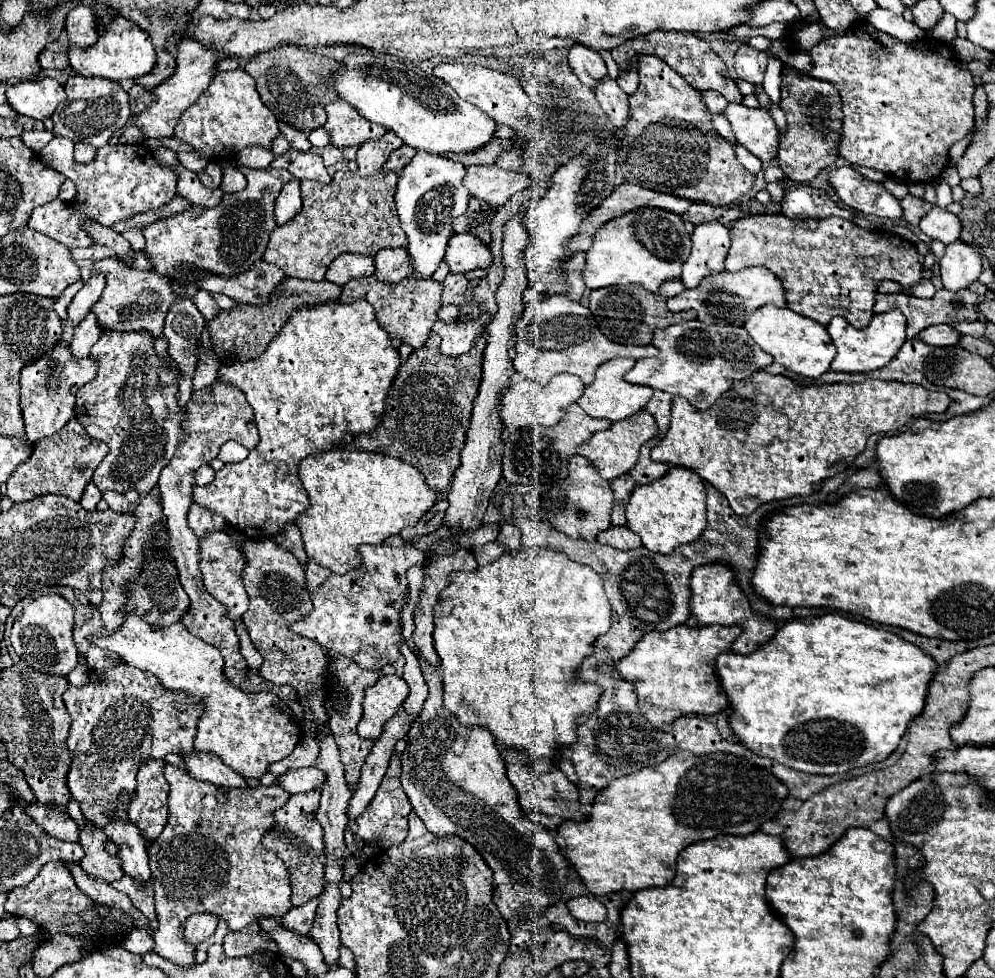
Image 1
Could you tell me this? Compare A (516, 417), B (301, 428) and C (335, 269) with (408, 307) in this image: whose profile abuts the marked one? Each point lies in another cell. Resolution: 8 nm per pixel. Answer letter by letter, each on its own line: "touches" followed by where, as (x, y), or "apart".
A: apart
B: touches (373, 309)
C: touches (355, 278)

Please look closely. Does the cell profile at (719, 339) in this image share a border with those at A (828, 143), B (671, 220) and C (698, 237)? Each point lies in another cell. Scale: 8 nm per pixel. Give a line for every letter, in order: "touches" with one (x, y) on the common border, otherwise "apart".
A: apart
B: apart
C: apart

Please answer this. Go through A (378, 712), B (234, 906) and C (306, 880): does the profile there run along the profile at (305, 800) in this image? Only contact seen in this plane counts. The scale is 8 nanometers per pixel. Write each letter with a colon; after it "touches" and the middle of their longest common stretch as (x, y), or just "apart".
A: apart
B: touches (273, 812)
C: touches (293, 844)

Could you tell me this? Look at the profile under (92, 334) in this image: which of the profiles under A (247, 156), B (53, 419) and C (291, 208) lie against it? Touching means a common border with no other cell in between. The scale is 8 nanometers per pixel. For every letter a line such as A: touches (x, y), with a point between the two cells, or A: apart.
A: apart
B: touches (74, 356)
C: apart

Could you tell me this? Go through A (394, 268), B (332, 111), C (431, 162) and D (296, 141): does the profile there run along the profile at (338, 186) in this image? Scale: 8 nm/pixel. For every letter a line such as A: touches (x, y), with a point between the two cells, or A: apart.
A: touches (389, 248)
B: touches (374, 139)
C: touches (397, 212)
D: apart

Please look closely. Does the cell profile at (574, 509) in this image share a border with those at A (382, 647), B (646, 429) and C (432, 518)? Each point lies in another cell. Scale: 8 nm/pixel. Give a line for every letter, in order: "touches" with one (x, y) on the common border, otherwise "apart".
A: apart
B: touches (601, 477)
C: apart

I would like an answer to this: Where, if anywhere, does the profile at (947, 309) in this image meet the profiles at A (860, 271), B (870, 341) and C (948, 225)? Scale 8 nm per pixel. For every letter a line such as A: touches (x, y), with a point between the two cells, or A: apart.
A: touches (874, 302)
B: touches (899, 311)
C: apart

